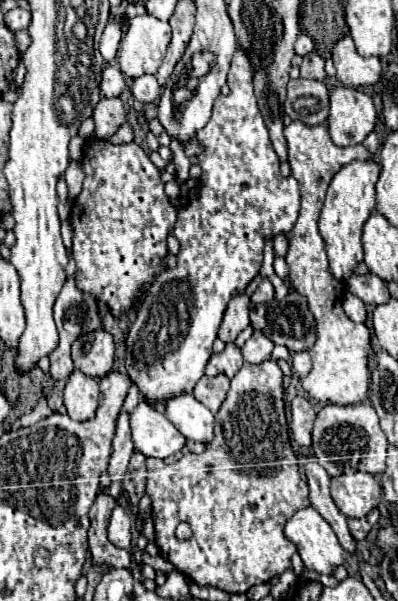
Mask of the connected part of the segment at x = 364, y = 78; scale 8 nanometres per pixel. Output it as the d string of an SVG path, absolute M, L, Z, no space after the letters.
M344 36L332 50L336 78L344 86L372 86L380 80L380 60L376 56L364 58L356 52L352 36Z

